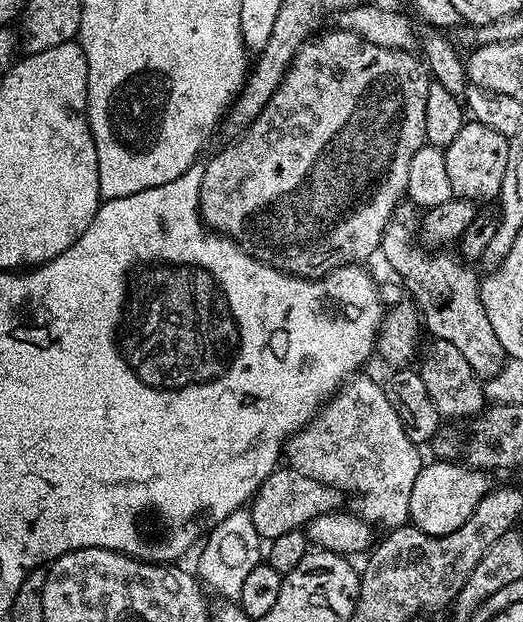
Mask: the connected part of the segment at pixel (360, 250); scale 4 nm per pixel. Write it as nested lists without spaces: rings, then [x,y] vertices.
[[[331,29],[326,35],[318,34],[310,38],[293,55],[285,75],[275,93],[263,105],[263,109],[253,118],[248,128],[226,151],[221,151],[213,160],[205,163],[205,172],[200,176],[203,185],[199,189],[199,206],[201,218],[210,231],[218,235],[227,235],[241,246],[248,255],[284,271],[287,275],[297,275],[300,279],[320,279],[336,269],[350,265],[361,265],[369,254],[376,252],[381,245],[385,226],[395,218],[397,206],[406,198],[407,169],[411,167],[411,157],[420,147],[426,146],[425,114],[427,113],[427,89],[431,76],[426,64],[408,51],[392,51],[391,48],[380,48],[371,41],[364,40],[351,31]]]

